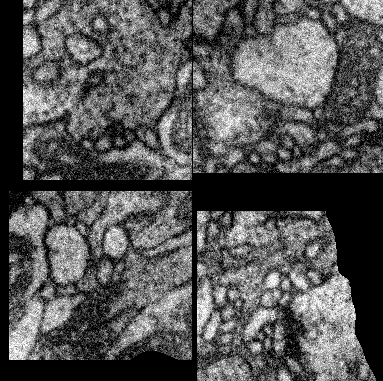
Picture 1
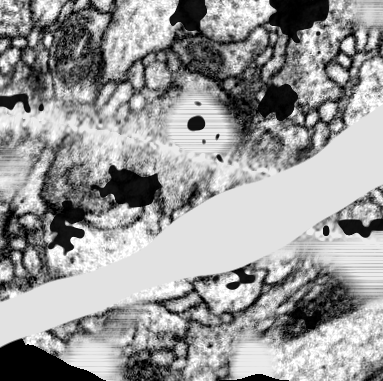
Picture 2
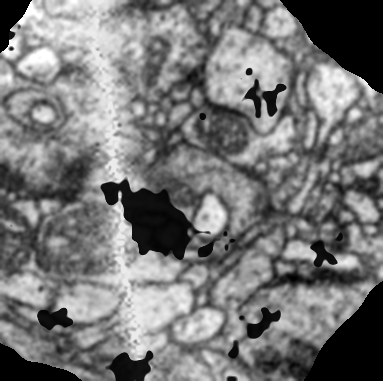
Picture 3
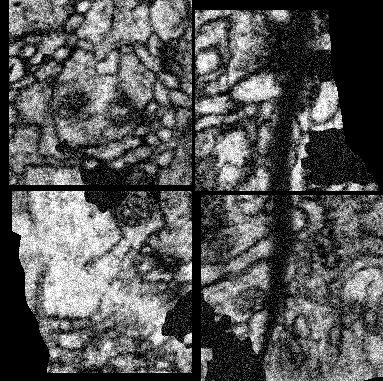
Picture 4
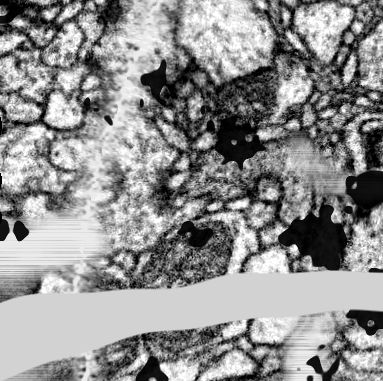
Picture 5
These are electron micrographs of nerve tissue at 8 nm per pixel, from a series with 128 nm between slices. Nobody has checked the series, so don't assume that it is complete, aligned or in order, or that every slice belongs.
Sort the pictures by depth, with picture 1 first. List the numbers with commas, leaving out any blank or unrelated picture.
1, 5, 3, 4, 2

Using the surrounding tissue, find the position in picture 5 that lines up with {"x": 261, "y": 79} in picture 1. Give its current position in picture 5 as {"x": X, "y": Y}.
{"x": 181, "y": 30}

